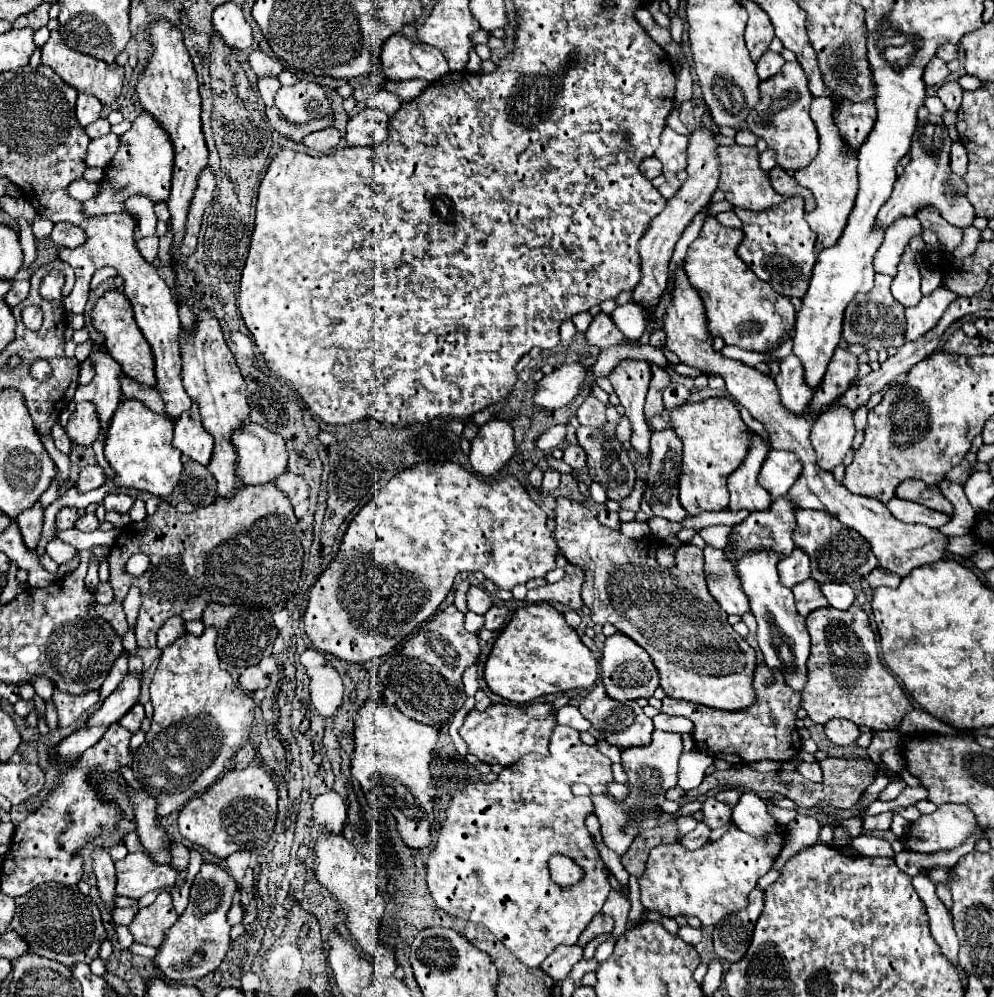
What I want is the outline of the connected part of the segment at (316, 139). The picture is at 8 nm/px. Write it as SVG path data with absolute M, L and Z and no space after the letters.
M326 128L322 132L312 132L304 138L304 144L308 148L314 148L314 150L320 150L320 152L330 152L332 148L336 148L340 140L340 132L336 128Z

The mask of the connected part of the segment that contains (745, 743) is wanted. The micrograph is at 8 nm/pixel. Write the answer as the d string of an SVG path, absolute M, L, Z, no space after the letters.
M760 662L754 670L754 706L746 706L746 710L714 710L702 704L664 698L662 712L670 716L684 716L694 722L694 744L696 750L726 760L728 764L748 764L758 760L776 760L788 762L802 750L802 740L796 730L796 712L800 708L800 692L794 692L780 670L768 670L764 662Z

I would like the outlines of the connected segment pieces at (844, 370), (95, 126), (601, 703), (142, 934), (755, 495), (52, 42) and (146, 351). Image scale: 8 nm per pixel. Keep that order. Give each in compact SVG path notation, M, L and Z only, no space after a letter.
M838 348L830 360L830 366L828 366L828 372L826 372L822 384L814 392L808 412L836 402L850 388L856 374L858 374L858 358L854 354L850 354L846 348Z
M100 118L100 120L92 122L90 126L86 126L84 130L86 130L86 134L88 134L90 138L100 138L100 136L110 134L110 122L104 120L104 118Z
M598 684L594 686L594 690L590 694L586 694L580 704L578 704L582 716L586 716L586 720L590 720L590 724L600 730L606 736L606 742L618 748L632 748L632 746L648 746L652 742L652 720L642 712L642 708L638 708L638 704L634 700L630 702L618 702L612 700L604 694L604 686Z
M160 892L158 898L146 906L140 908L134 916L134 920L128 924L128 930L134 936L134 942L148 944L148 946L160 946L164 932L178 920L178 914L172 904L172 896L168 892Z
M750 432L750 450L742 462L742 466L738 466L738 470L734 470L728 478L728 490L730 490L730 504L728 510L730 512L738 512L738 510L750 510L750 512L762 512L772 504L772 496L766 494L766 490L758 484L758 472L766 460L770 452L770 444L758 434L758 432Z
M58 30L50 32L50 38L48 42L42 46L42 64L50 66L54 72L60 74L60 78L72 86L78 94L80 92L86 92L86 94L94 94L104 106L110 106L122 92L122 82L124 82L124 68L118 66L116 62L114 64L108 64L108 62L100 62L98 58L94 56L88 56L88 54L80 54L72 48L68 48Z
M110 290L104 292L98 300L96 306L90 314L94 328L98 330L98 334L102 336L102 346L108 350L108 354L120 362L124 374L140 384L148 384L148 386L156 386L156 378L154 378L154 354L150 350L150 344L146 342L146 338L142 338L142 332L138 330L138 324L134 322L134 312L130 306L130 300L118 292L118 290Z

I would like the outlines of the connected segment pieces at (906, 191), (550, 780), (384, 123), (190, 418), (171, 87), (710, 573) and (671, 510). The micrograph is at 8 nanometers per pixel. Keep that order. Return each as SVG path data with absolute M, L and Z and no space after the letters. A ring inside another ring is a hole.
M928 114L926 122L914 132L912 148L910 148L910 162L904 168L904 174L898 176L894 184L892 196L886 200L886 206L878 212L878 226L892 226L902 216L916 216L918 208L922 206L934 206L940 210L942 218L954 224L956 228L966 228L974 220L974 208L966 200L966 184L962 178L952 176L950 172L950 146L952 140L946 132L946 126L942 122L942 116Z
M568 726L554 728L550 738L554 738L550 756L530 754L504 768L494 782L474 782L456 790L450 796L434 850L430 850L424 860L428 890L436 906L454 918L484 924L530 968L538 968L556 946L574 946L612 890L608 882L610 872L594 848L592 836L586 828L586 816L594 814L592 796L608 794L608 782L614 782L612 762L594 746L586 746L580 740L580 734ZM574 782L586 784L590 788L590 796L576 798L570 790ZM554 854L572 858L584 870L582 880L572 886L554 884L548 870L548 858Z
M366 108L352 116L346 126L348 146L376 146L388 138L388 114Z
M196 402L192 404L192 408L186 414L182 414L174 422L172 446L202 466L206 466L210 462L214 438L204 430Z
M158 20L150 24L150 40L154 46L154 54L148 62L148 68L140 76L136 84L136 96L140 98L140 104L144 112L148 112L162 130L168 132L170 142L174 146L174 170L172 170L172 192L168 198L168 210L170 210L170 228L172 228L172 248L180 246L188 208L194 196L194 190L198 188L198 174L208 164L208 148L202 136L200 128L200 94L198 94L198 82L196 72L192 66L192 60L188 56L188 50L182 40L182 32L172 26L166 20Z
M704 548L704 574L710 594L718 600L726 614L744 616L750 612L748 598L740 588L740 580L734 572L734 564L726 558L724 550Z
M668 426L664 432L652 432L650 438L650 456L648 456L648 476L646 476L646 492L644 500L652 508L656 516L662 516L666 520L682 522L686 518L686 510L682 508L678 500L678 478L680 478L680 458L682 458L682 442Z

